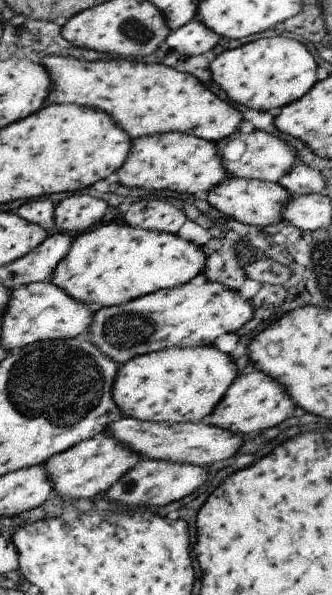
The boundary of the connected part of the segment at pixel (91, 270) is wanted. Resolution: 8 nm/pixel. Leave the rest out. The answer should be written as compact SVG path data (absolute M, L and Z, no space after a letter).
M104 224L96 230L74 236L72 249L59 262L48 282L64 289L72 298L88 304L88 308L96 312L104 306L124 304L164 288L186 285L194 276L202 274L206 262L206 252L202 247L180 238L177 234L134 228L126 224Z

